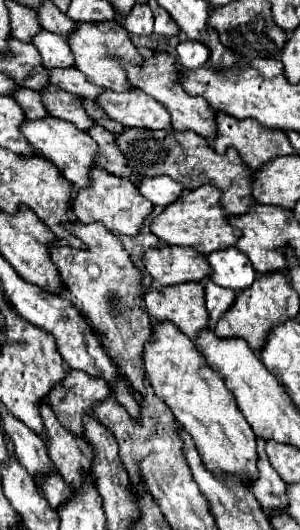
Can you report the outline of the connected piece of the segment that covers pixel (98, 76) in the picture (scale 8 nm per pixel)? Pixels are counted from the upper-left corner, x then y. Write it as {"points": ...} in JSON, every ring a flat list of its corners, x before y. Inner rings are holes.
{"points":[[104,21,104,23,74,23,72,35,66,37,72,55,74,55,74,67,78,71,82,71,86,75,88,81,92,81,98,87,104,89,112,89,112,91,128,91,132,89,132,85,126,79,126,71,124,67,130,63,140,65,142,63,142,55,136,51,136,47,132,45,128,31,116,23,116,21],[112,57,122,59,124,63,116,63]]}

